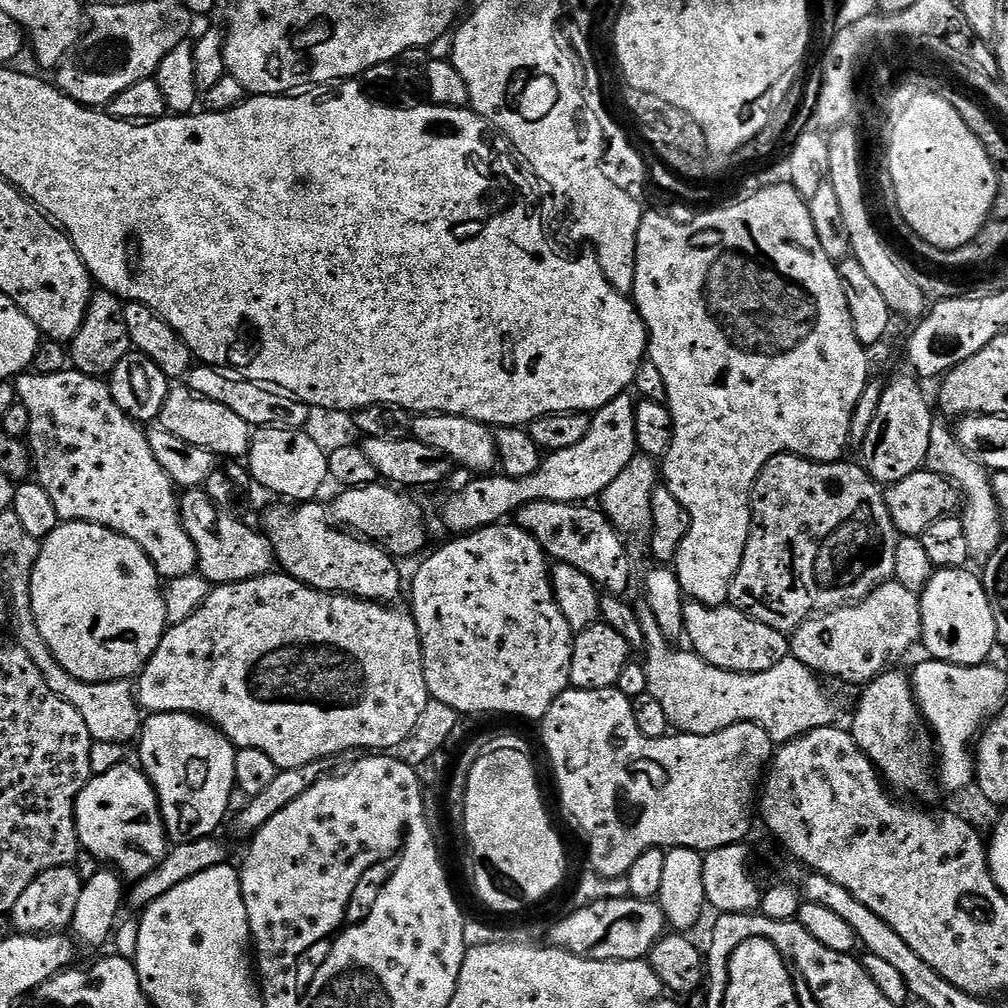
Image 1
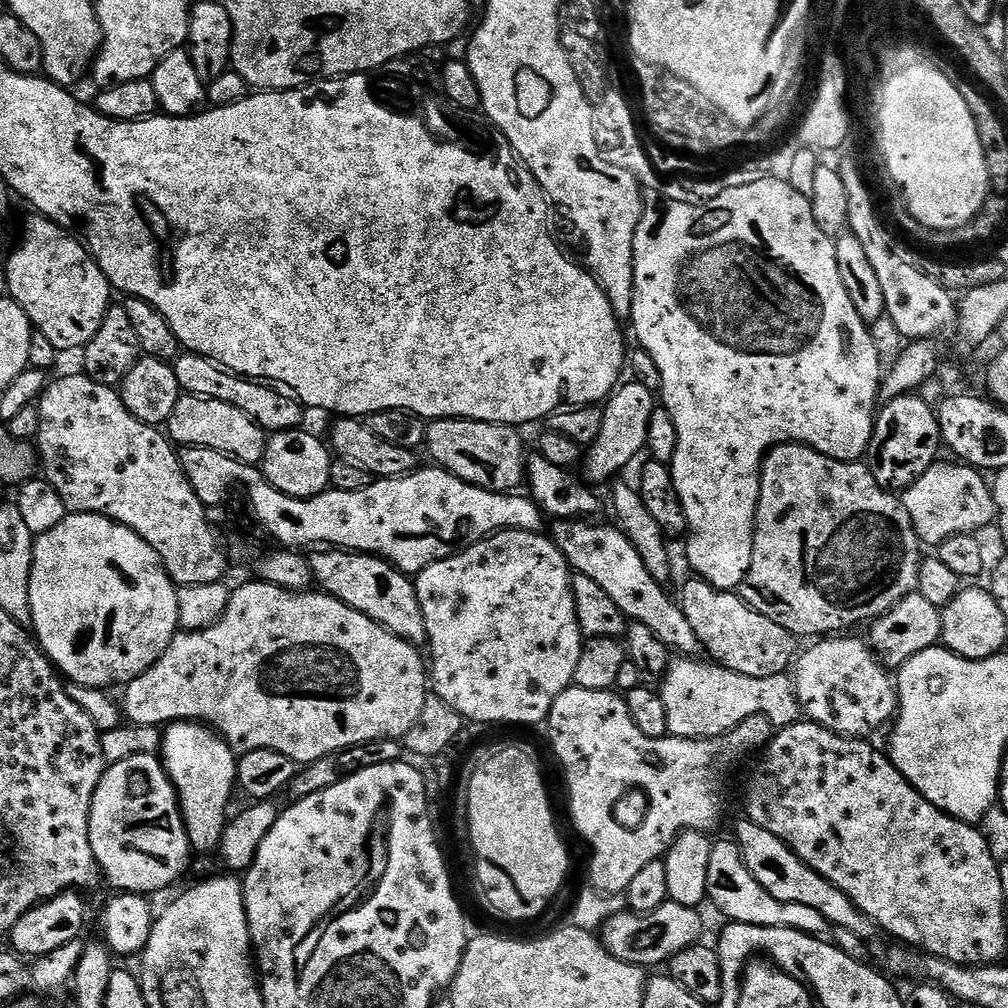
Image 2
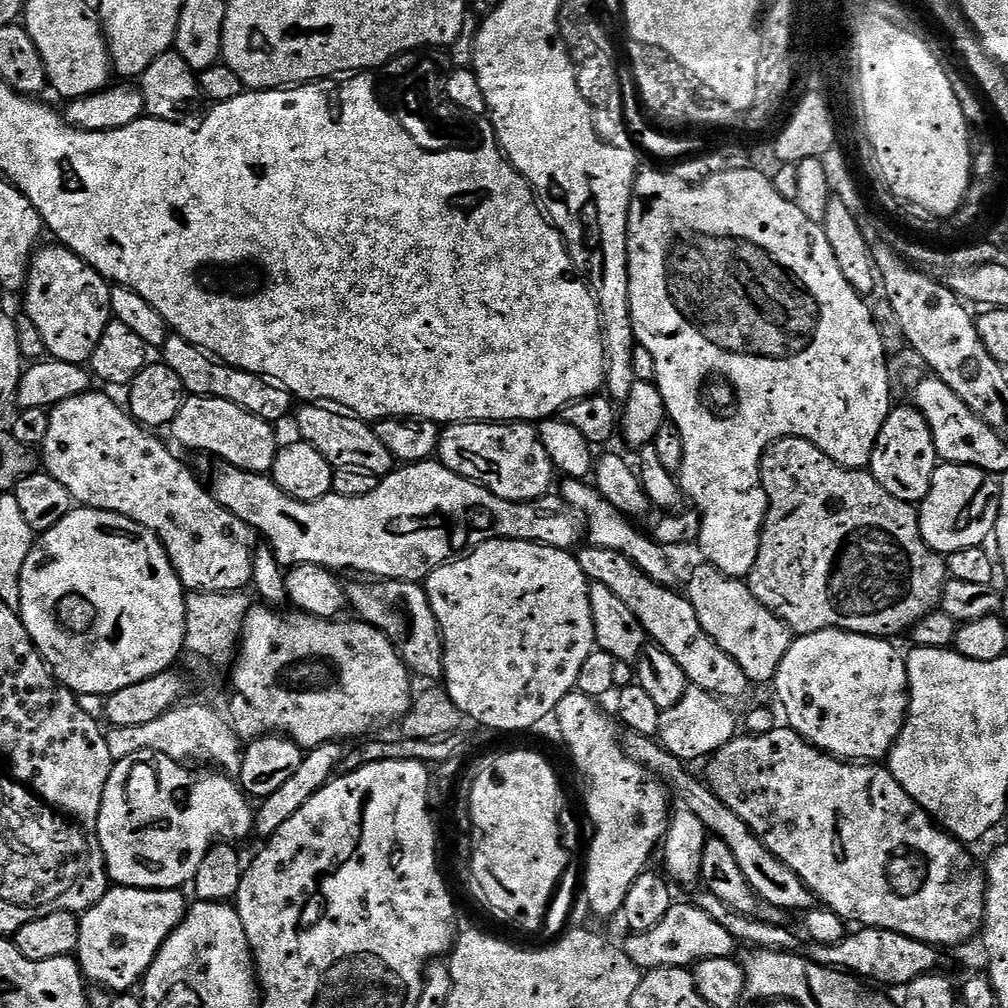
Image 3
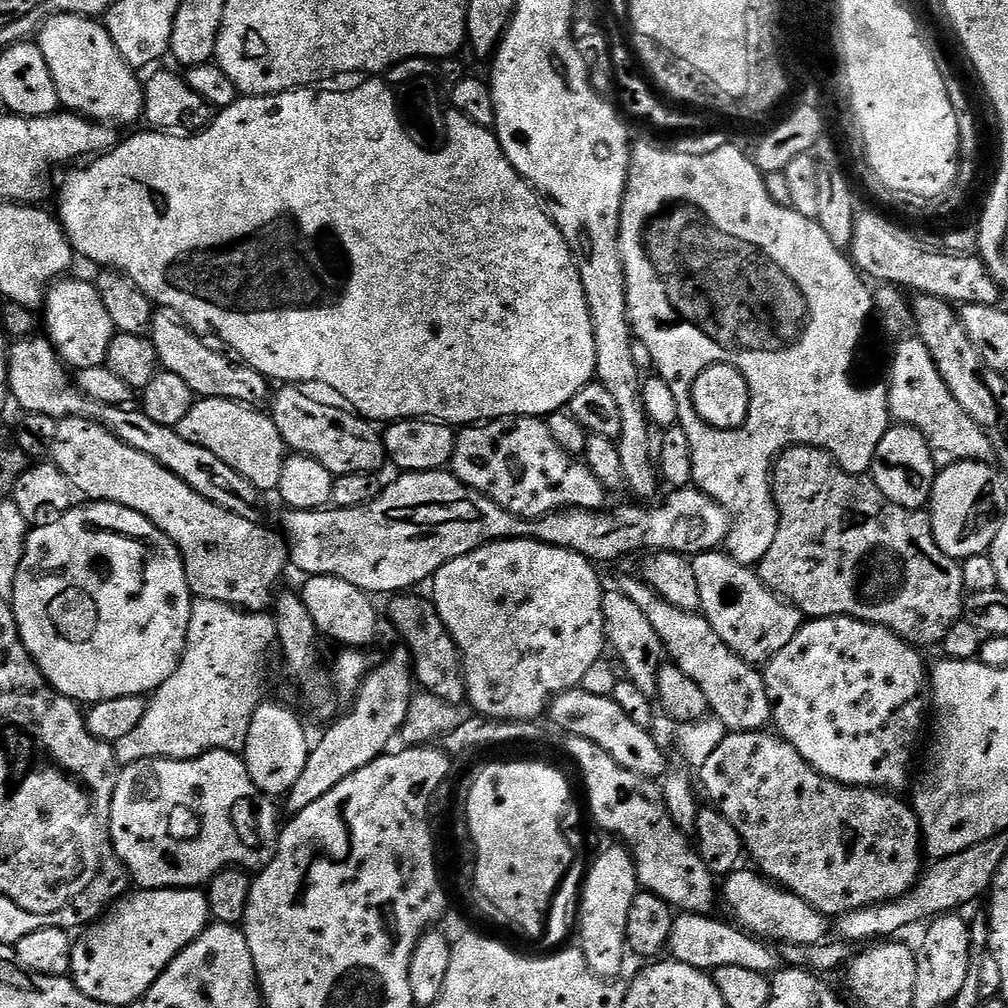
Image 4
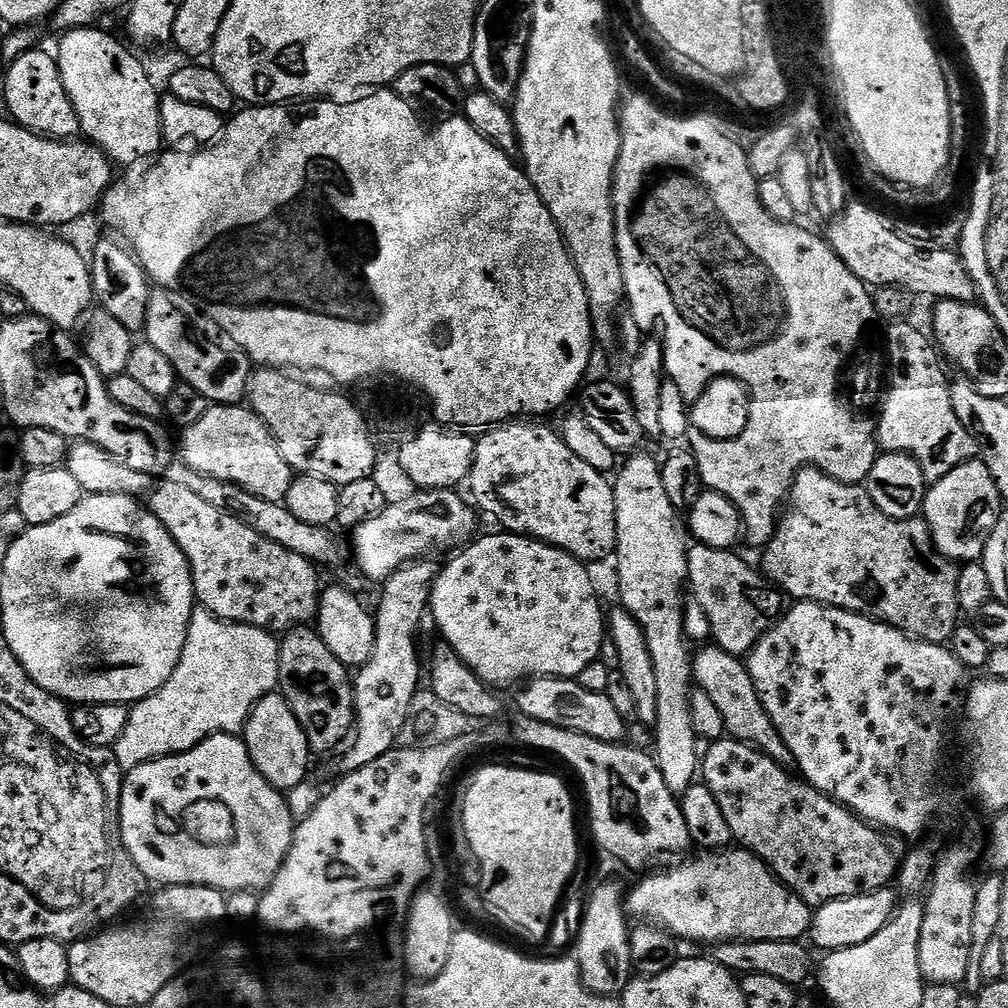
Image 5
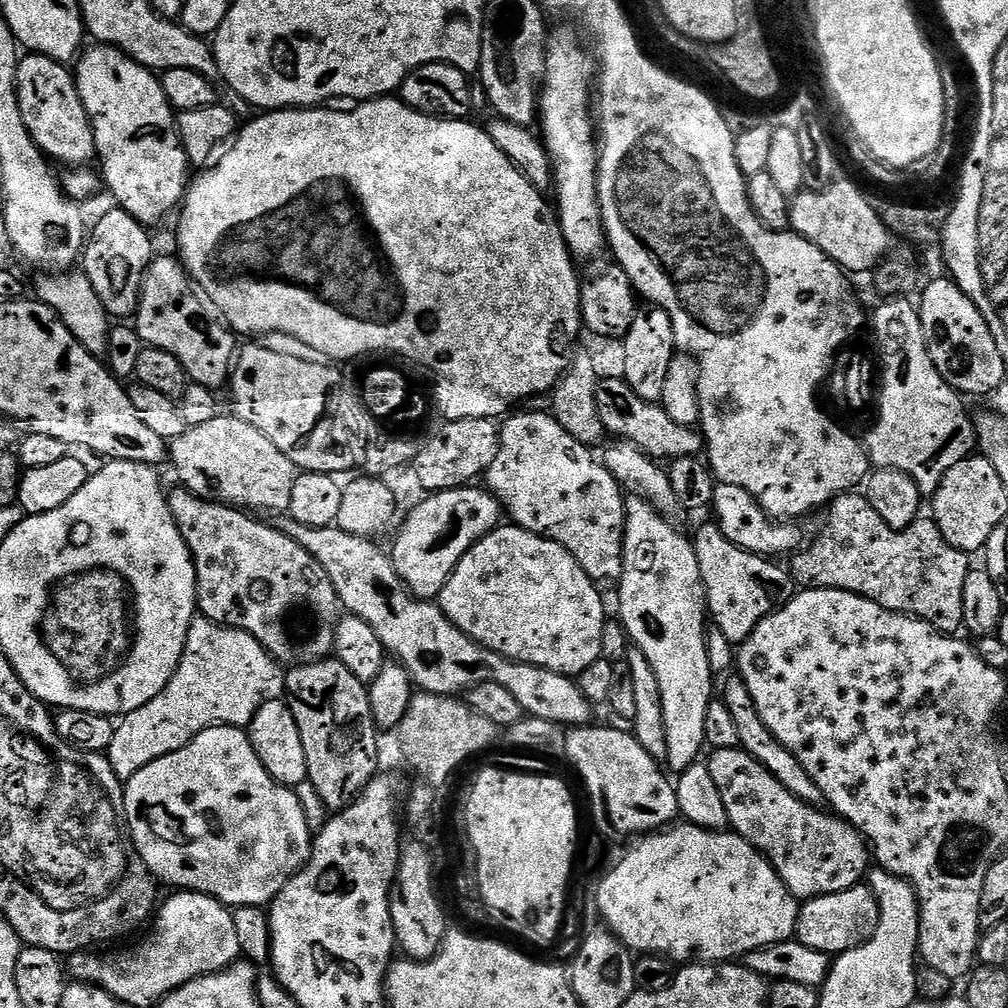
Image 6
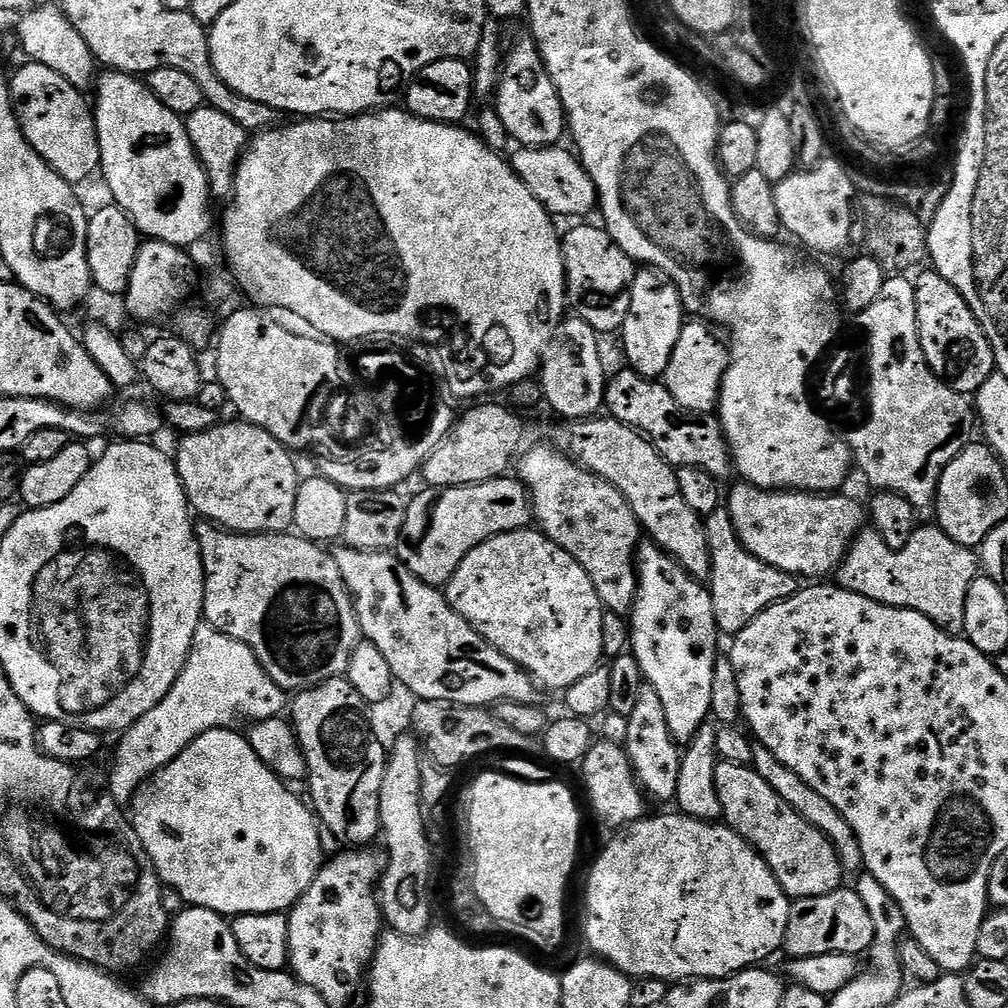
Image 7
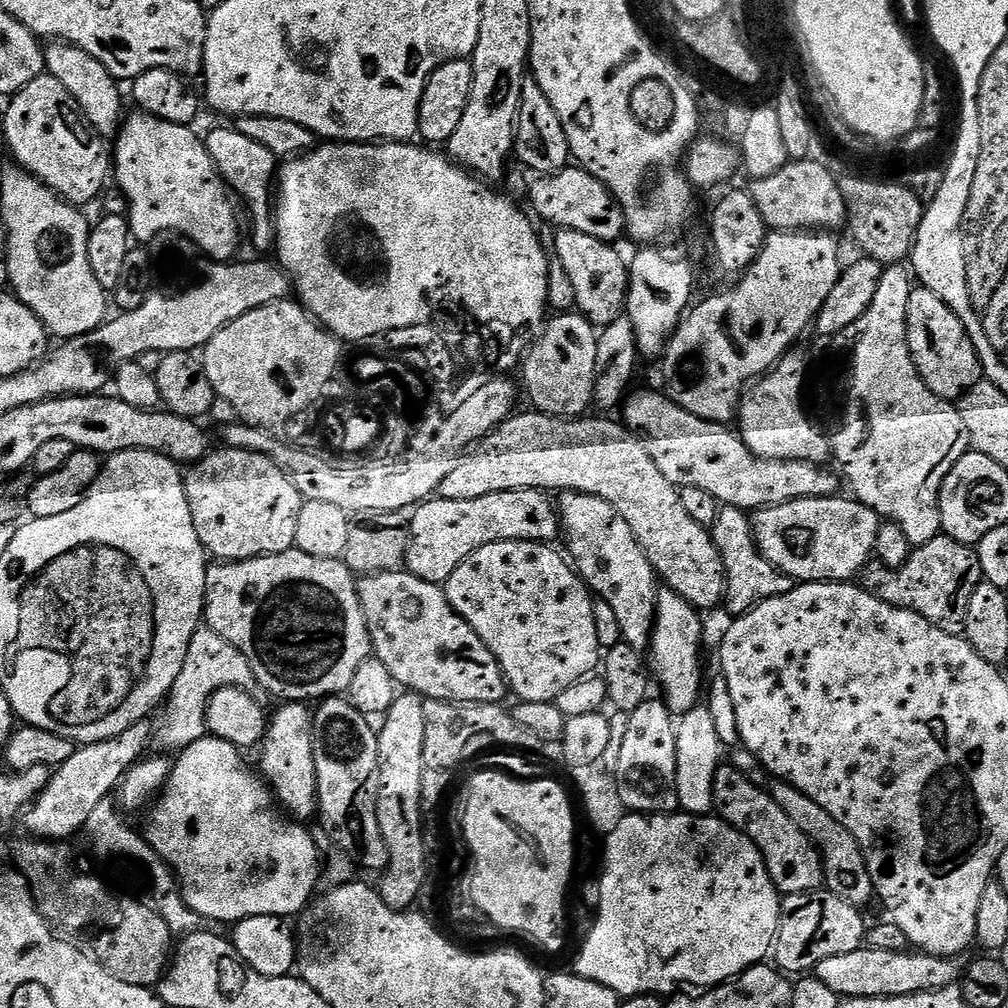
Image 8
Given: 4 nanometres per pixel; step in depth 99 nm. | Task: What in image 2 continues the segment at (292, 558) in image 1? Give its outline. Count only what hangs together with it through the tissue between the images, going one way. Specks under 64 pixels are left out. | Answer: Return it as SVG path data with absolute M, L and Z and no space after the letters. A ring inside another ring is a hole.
M316 550L311 553L310 563L313 581L327 595L366 614L366 618L378 622L395 636L401 636L403 640L417 646L427 645L426 622L422 618L422 606L418 606L416 585L387 560L381 560L378 556L365 556L359 552Z

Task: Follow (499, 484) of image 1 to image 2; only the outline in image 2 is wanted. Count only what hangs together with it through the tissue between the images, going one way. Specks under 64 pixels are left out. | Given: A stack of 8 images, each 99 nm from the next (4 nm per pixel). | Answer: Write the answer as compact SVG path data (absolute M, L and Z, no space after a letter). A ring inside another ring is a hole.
M635 382L626 384L603 405L602 430L590 446L589 452L592 453L588 456L588 472L596 480L611 481L616 478L611 476L618 475L639 452L643 453L648 443L652 416L658 407L657 397L646 390L646 386Z

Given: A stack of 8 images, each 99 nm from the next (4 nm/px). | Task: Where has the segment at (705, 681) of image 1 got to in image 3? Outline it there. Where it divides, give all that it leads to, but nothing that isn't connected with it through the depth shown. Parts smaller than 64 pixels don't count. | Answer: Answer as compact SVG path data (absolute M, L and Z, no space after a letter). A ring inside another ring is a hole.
M689 687L682 702L660 717L659 743L670 753L685 762L703 761L722 746L726 746L737 735L736 716L729 705L706 690Z

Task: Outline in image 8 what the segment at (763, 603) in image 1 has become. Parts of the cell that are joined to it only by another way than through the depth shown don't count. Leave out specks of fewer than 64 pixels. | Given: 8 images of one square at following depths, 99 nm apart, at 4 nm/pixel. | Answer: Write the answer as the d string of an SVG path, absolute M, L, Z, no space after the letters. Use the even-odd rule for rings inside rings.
M943 534L919 545L902 567L887 568L882 563L872 562L862 576L863 587L873 596L890 606L905 608L926 618L938 626L938 630L951 636L963 636L970 598L983 580L984 571L975 547Z

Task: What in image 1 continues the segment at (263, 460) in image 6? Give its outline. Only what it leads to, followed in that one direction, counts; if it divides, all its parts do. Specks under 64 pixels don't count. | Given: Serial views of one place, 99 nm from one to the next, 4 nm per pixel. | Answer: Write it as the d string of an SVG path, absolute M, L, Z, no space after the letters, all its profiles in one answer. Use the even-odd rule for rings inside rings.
M186 386L169 387L158 424L177 438L191 442L193 446L202 446L202 450L210 450L218 458L247 457L254 431L251 424L242 422L242 418L234 414L234 410L221 406L219 402L210 402L210 398L202 398Z

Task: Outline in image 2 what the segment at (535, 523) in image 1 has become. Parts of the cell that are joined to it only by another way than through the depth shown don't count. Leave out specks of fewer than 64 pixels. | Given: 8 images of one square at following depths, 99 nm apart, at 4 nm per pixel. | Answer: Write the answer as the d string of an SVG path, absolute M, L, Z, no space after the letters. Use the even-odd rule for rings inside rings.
M584 518L570 520L557 519L550 531L550 539L558 546L560 553L566 558L568 567L573 573L581 572L586 578L591 578L622 610L622 614L629 621L650 626L654 634L658 634L660 641L673 653L684 658L696 658L702 649L698 642L698 634L686 622L686 614L680 609L675 599L668 597L668 588L659 584L646 570L646 562L642 562L642 554L634 550L634 542L626 538L626 534L619 527L607 528L600 522L589 522Z

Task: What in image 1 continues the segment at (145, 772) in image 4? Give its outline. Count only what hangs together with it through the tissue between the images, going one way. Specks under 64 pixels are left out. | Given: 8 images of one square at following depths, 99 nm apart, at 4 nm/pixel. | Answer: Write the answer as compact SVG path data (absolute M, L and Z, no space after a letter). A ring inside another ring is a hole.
M122 763L114 770L106 770L106 774L93 776L88 781L88 785L76 799L76 829L81 849L85 853L89 852L90 855L104 860L100 862L119 870L129 881L135 882L153 872L167 858L170 839L160 813L156 791L152 789L152 784L143 771L136 766L131 768L130 764Z

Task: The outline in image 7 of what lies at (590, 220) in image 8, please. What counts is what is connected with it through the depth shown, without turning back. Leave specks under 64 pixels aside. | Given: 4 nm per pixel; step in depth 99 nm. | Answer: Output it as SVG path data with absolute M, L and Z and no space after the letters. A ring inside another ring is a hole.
M564 146L551 148L517 147L516 153L510 156L510 163L518 178L538 198L538 202L553 218L559 216L588 216L598 208L596 183L589 178L583 164Z

